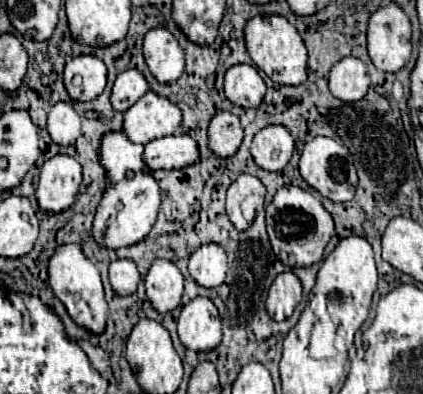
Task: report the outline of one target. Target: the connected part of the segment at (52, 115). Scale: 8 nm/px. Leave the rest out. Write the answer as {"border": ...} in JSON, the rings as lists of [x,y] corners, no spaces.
{"border":[[[56,103],[48,113],[48,133],[58,145],[72,145],[80,135],[80,115],[72,103]]]}

